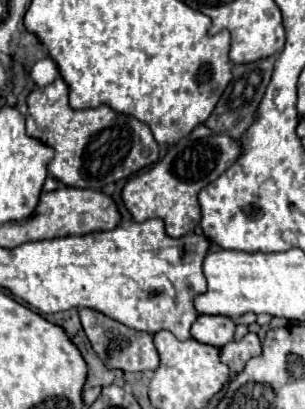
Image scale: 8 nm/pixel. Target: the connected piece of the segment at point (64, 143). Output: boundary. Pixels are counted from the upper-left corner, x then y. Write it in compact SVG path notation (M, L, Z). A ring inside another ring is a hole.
M62 77L46 87L34 87L26 97L26 105L26 133L54 149L48 175L68 187L100 191L104 185L126 179L158 159L158 143L148 125L132 115L116 113L108 105L82 111L72 109L68 105L68 87ZM146 149L150 151L148 157L144 155Z

